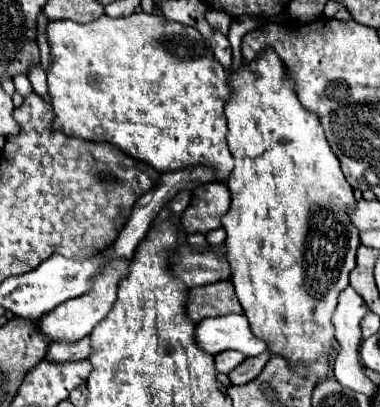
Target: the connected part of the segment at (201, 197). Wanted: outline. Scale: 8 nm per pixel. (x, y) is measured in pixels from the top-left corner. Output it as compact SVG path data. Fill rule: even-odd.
M224 182L202 184L192 192L192 202L182 214L182 226L188 234L220 228L220 220L230 208L230 192Z

